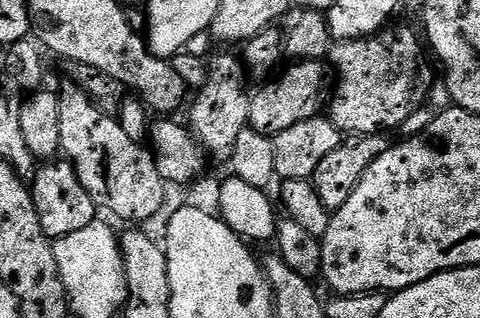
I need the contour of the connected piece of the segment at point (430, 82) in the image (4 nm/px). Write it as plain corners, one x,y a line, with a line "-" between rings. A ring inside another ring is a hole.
393,28
377,36
332,43
329,64
333,69
333,91
329,97
329,118
340,133
391,134
423,103
428,103
437,77
431,69
432,57
425,47
424,37
418,32
419,37
411,28

